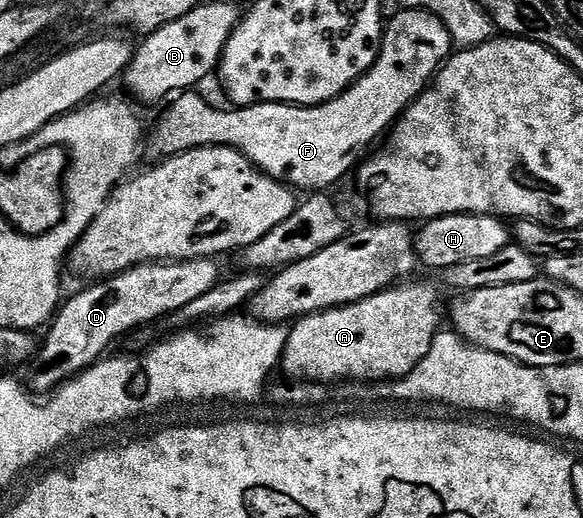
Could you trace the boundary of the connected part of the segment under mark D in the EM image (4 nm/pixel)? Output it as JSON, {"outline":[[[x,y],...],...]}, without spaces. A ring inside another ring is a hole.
{"outline":[[[197,258],[194,261],[183,261],[173,263],[145,263],[135,266],[123,273],[106,278],[104,282],[92,283],[91,287],[69,297],[62,303],[54,315],[46,331],[47,338],[40,347],[35,358],[38,368],[31,376],[30,391],[34,394],[51,394],[62,383],[77,377],[87,367],[101,360],[106,355],[106,350],[117,338],[129,333],[131,330],[155,322],[163,317],[172,316],[179,308],[186,307],[192,300],[209,292],[217,286],[222,274],[214,259]]]}

